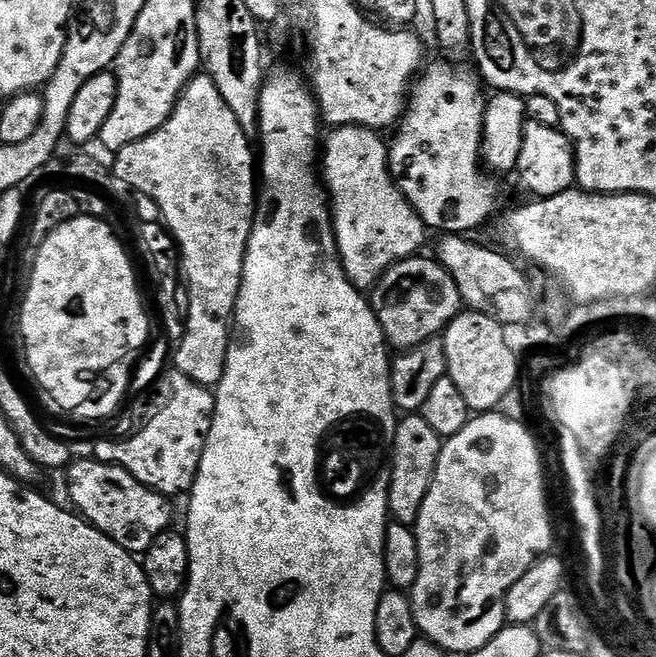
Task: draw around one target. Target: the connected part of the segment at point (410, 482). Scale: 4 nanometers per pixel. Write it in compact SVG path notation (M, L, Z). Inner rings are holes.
M419 414L405 415L397 423L392 443L392 481L388 487L388 511L395 523L415 525L422 502L432 485L441 443L442 437L434 434Z

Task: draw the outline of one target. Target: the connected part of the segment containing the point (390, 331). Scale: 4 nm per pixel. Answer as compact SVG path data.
M424 254L399 260L386 269L375 288L371 289L370 303L384 328L385 341L396 350L407 350L427 340L437 339L462 310L454 278L450 278L439 260L427 260Z

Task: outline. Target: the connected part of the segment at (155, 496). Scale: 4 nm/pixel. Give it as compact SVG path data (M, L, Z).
M95 458L87 459L73 459L66 469L68 496L73 504L71 507L127 552L145 553L159 535L173 527L173 501L138 482L138 478L117 464L107 464Z

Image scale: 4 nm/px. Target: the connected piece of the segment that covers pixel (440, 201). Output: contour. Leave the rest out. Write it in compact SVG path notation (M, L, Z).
M430 64L419 73L410 107L395 129L396 137L388 144L388 169L422 218L425 229L441 228L439 231L444 234L472 234L496 211L501 211L500 188L482 167L486 92L475 71L466 72L456 64Z

